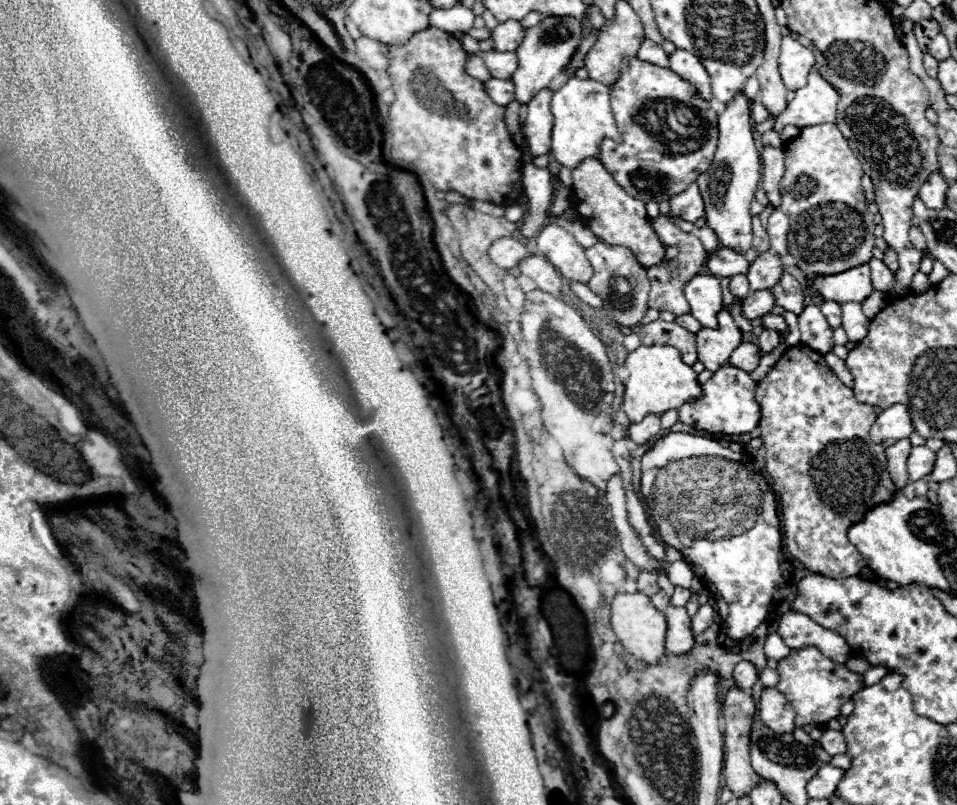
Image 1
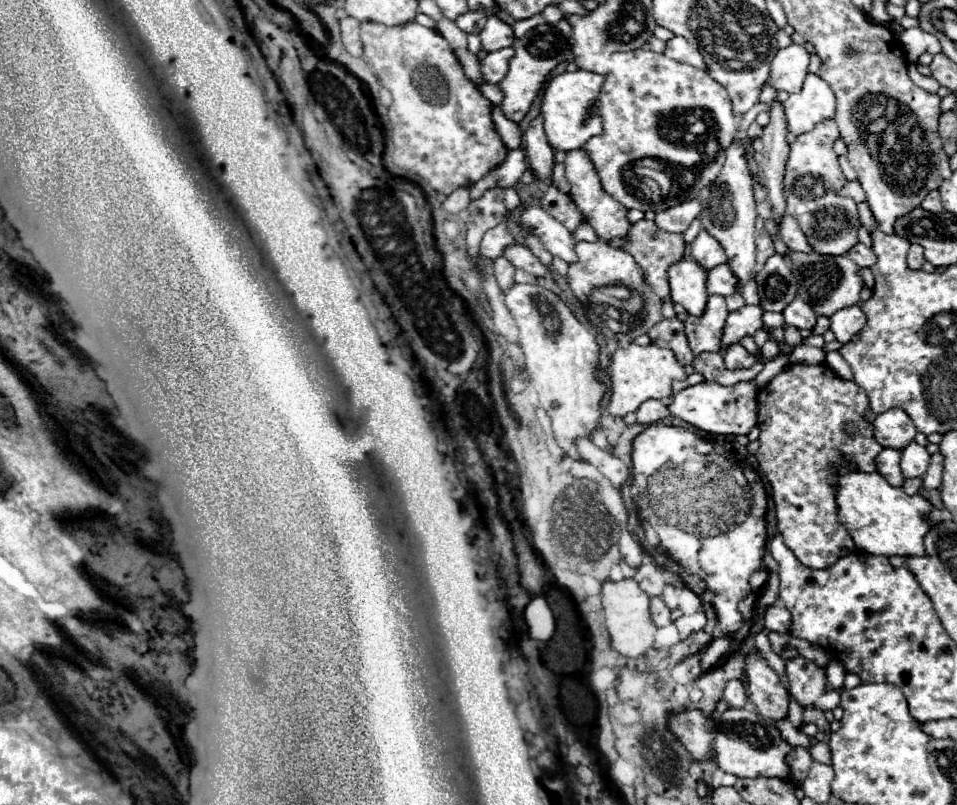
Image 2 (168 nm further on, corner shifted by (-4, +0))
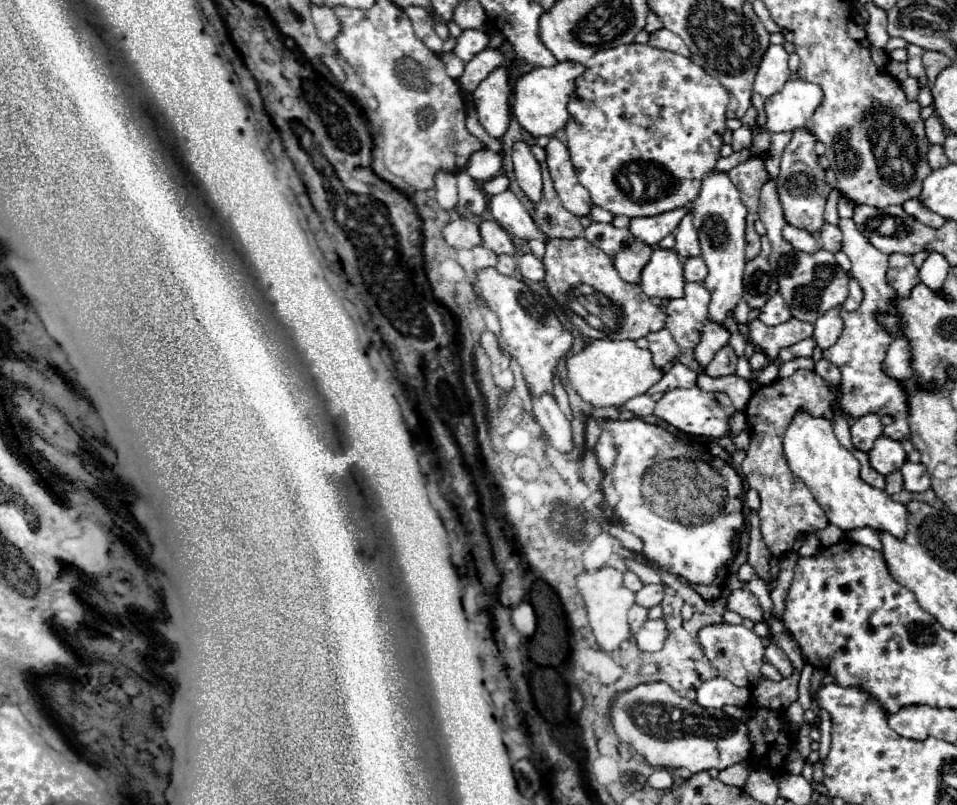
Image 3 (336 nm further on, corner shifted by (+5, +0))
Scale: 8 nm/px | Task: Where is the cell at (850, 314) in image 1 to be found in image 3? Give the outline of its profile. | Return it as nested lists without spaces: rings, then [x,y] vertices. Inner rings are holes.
[[[833,308],[833,310],[827,310],[815,322],[813,338],[821,348],[829,348],[839,340],[841,332],[843,332],[843,320],[841,320],[841,314],[839,314],[839,308]]]

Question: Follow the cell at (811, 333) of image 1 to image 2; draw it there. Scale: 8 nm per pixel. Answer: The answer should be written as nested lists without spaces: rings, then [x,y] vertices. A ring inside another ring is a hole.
[[[794,298],[782,312],[784,316],[784,326],[796,326],[796,328],[806,328],[812,330],[816,324],[816,314],[810,308],[810,304],[806,304],[804,300]]]

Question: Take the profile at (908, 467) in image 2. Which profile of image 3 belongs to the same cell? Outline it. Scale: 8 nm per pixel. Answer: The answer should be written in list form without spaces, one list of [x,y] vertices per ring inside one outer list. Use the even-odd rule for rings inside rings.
[[[879,436],[877,444],[869,452],[869,460],[879,474],[887,476],[887,474],[893,474],[895,470],[899,470],[907,462],[907,454],[905,454],[901,442],[891,440],[887,436]]]

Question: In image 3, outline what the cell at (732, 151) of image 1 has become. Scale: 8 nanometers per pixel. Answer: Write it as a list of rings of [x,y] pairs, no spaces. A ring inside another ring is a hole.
[[[713,170],[705,176],[697,200],[693,200],[693,224],[699,232],[701,258],[709,268],[705,288],[711,292],[709,318],[723,322],[743,296],[743,270],[745,270],[745,216],[747,210],[741,202],[739,190],[729,180],[727,172]]]

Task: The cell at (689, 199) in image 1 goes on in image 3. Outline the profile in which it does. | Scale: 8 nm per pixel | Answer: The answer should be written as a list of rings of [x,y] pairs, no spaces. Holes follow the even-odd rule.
[[[677,208],[673,212],[663,212],[661,216],[649,216],[649,218],[633,218],[629,224],[629,230],[633,232],[633,236],[637,236],[637,240],[649,244],[649,246],[657,246],[667,234],[671,234],[681,218],[689,212],[689,208]]]

